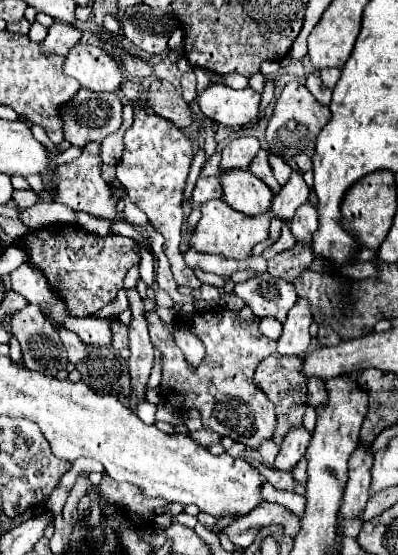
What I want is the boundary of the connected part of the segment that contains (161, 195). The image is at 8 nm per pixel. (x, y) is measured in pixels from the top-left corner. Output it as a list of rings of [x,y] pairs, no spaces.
[[[130,79],[122,81],[122,95],[128,101],[134,101],[136,109],[134,109],[134,123],[124,135],[126,149],[118,163],[116,177],[126,187],[126,193],[132,199],[132,203],[146,213],[152,227],[166,237],[164,251],[172,263],[172,273],[174,273],[176,283],[198,289],[202,283],[198,281],[194,271],[190,271],[190,267],[186,267],[186,261],[182,259],[182,253],[178,249],[180,241],[182,241],[180,229],[182,229],[182,217],[184,217],[182,189],[184,189],[184,183],[186,183],[186,177],[190,171],[190,163],[194,157],[192,143],[178,127],[174,127],[174,123],[170,123],[158,115],[152,115],[152,111],[146,111],[140,103],[142,93],[144,91],[138,83],[132,83]]]

